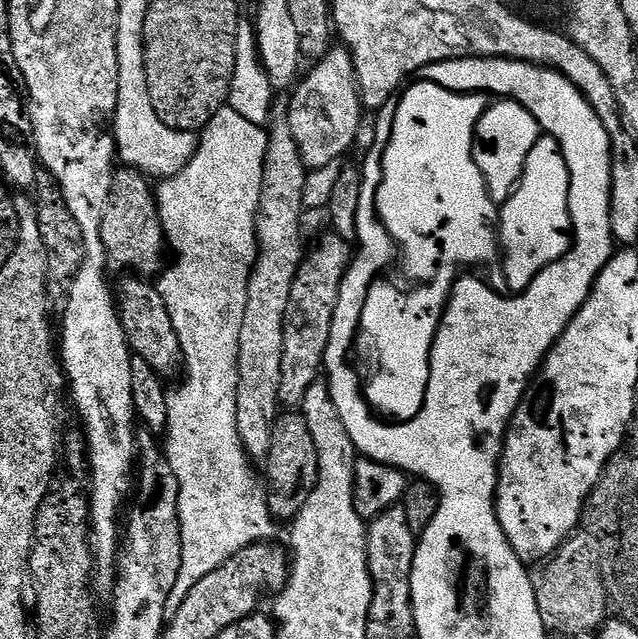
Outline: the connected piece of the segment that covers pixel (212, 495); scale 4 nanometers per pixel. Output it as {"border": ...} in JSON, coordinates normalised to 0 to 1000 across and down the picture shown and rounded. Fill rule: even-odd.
{"border":[[[356,164],[356,166],[351,166],[351,167],[346,167],[346,169],[345,169],[345,171],[343,171],[343,174],[342,174],[342,175],[340,175],[340,177],[339,177],[339,178],[337,178],[337,180],[335,180],[335,182],[334,182],[334,183],[332,183],[332,189],[326,189],[326,196],[324,196],[324,197],[323,197],[323,199],[320,199],[320,200],[317,200],[317,203],[315,203],[315,207],[313,207],[313,216],[312,216],[312,219],[310,219],[310,232],[309,232],[309,233],[307,233],[307,239],[306,239],[306,241],[304,241],[304,244],[303,244],[303,246],[301,246],[301,252],[299,252],[299,254],[298,254],[298,255],[296,255],[296,258],[295,258],[295,260],[292,260],[292,261],[290,261],[290,264],[287,264],[287,266],[285,266],[285,268],[284,268],[284,269],[282,269],[282,271],[276,271],[276,272],[274,272],[274,274],[271,274],[271,275],[270,275],[270,279],[266,279],[266,280],[255,280],[255,282],[252,282],[252,285],[249,285],[249,286],[248,286],[248,288],[246,288],[246,293],[245,293],[245,310],[246,310],[246,315],[248,315],[248,332],[249,332],[249,333],[251,333],[251,340],[252,340],[252,341],[254,341],[254,357],[255,357],[255,358],[257,358],[257,365],[259,365],[259,366],[260,366],[260,379],[262,379],[262,382],[263,382],[263,387],[265,387],[265,391],[266,391],[266,393],[268,393],[268,394],[270,394],[270,399],[271,399],[271,393],[273,393],[273,413],[270,413],[270,415],[268,415],[268,418],[266,418],[266,413],[265,413],[265,416],[262,416],[262,418],[260,418],[260,419],[259,419],[259,423],[255,423],[255,424],[254,424],[254,426],[252,426],[252,430],[251,430],[251,435],[249,435],[249,437],[248,437],[248,438],[246,438],[246,443],[245,443],[245,448],[246,448],[246,452],[248,452],[248,457],[251,457],[251,459],[252,459],[252,462],[254,462],[254,463],[255,463],[255,465],[257,465],[257,471],[259,471],[259,473],[260,473],[260,476],[262,476],[262,477],[263,477],[263,496],[270,496],[270,509],[276,509],[276,527],[282,527],[282,546],[284,546],[284,548],[285,548],[285,560],[287,560],[287,563],[288,563],[288,585],[287,585],[287,587],[285,587],[285,588],[284,588],[284,593],[285,593],[285,592],[287,592],[287,593],[285,593],[285,601],[282,601],[282,603],[281,603],[281,606],[279,606],[279,607],[276,607],[276,609],[274,609],[274,612],[273,612],[273,607],[271,607],[271,610],[268,610],[268,612],[266,612],[266,613],[265,613],[265,617],[263,617],[263,659],[262,659],[262,660],[260,660],[260,673],[259,673],[259,676],[257,676],[257,704],[259,704],[259,707],[260,707],[260,714],[262,714],[262,715],[263,715],[263,721],[265,721],[265,723],[266,723],[266,726],[268,726],[268,728],[270,728],[270,740],[276,740],[276,753],[277,753],[277,754],[279,754],[279,757],[281,757],[281,759],[282,759],[282,840],[284,840],[284,842],[285,842],[285,876],[284,876],[284,878],[282,878],[282,903],[276,903],[276,917],[273,917],[273,919],[271,919],[271,920],[270,920],[270,928],[268,928],[268,931],[265,931],[265,934],[263,934],[263,953],[262,953],[262,955],[260,955],[260,959],[262,959],[262,964],[270,964],[270,962],[273,962],[273,961],[274,961],[274,959],[276,959],[276,953],[282,953],[282,947],[284,947],[284,944],[285,944],[285,942],[287,942],[287,941],[288,941],[288,934],[295,934],[295,926],[296,926],[296,925],[299,925],[299,922],[301,922],[301,920],[304,920],[304,919],[306,919],[306,915],[307,915],[307,914],[310,914],[310,911],[313,911],[313,908],[317,908],[317,906],[318,906],[318,903],[326,903],[326,897],[332,897],[332,890],[345,890],[345,884],[351,884],[351,878],[357,878],[357,876],[359,876],[359,875],[362,875],[362,872],[364,872],[364,870],[367,870],[367,869],[368,869],[368,867],[370,867],[370,865],[376,865],[376,859],[382,859],[382,858],[384,858],[384,856],[387,856],[387,853],[390,853],[390,850],[403,850],[403,848],[406,848],[406,847],[423,847],[423,845],[428,845],[428,844],[429,844],[429,842],[431,842],[431,839],[429,839],[429,823],[433,823],[433,818],[431,818],[431,814],[429,814],[429,812],[428,812],[428,811],[426,811],[426,808],[425,808],[425,803],[423,803],[423,790],[422,790],[422,786],[420,786],[420,775],[418,775],[418,770],[417,770],[417,768],[415,768],[415,767],[414,767],[414,762],[412,762],[412,757],[411,757],[411,756],[409,756],[409,754],[408,754],[408,750],[406,750],[406,756],[408,756],[408,757],[404,757],[404,750],[403,750],[403,746],[401,746],[401,745],[398,745],[398,737],[397,737],[397,734],[395,734],[395,732],[392,732],[392,729],[395,729],[395,720],[393,720],[393,717],[392,717],[392,714],[390,714],[390,712],[387,712],[387,709],[386,709],[386,703],[384,703],[384,700],[382,700],[382,696],[381,696],[381,695],[379,695],[379,690],[378,690],[378,687],[376,687],[376,671],[373,671],[373,670],[371,670],[371,668],[370,668],[370,609],[371,609],[371,607],[373,607],[373,548],[375,548],[375,546],[376,546],[376,509],[382,509],[382,477],[389,477],[389,443],[390,443],[390,440],[392,440],[392,435],[393,435],[393,433],[395,433],[395,427],[397,427],[397,426],[398,426],[398,416],[400,416],[400,415],[401,415],[401,408],[403,408],[403,407],[404,407],[404,366],[403,366],[403,365],[401,365],[401,346],[403,346],[403,344],[404,344],[404,329],[406,329],[406,327],[408,327],[408,302],[409,302],[409,300],[411,300],[411,291],[412,291],[412,290],[414,290],[414,252],[415,252],[415,250],[417,250],[417,241],[418,241],[418,239],[420,239],[420,221],[422,221],[422,219],[423,219],[423,213],[422,213],[422,210],[420,210],[420,205],[418,205],[418,200],[417,200],[417,199],[415,199],[415,197],[411,197],[411,196],[408,196],[408,194],[397,194],[397,192],[393,192],[393,189],[389,189],[389,186],[387,186],[387,185],[384,185],[384,183],[379,183],[379,182],[378,182],[378,180],[376,180],[376,178],[375,178],[375,177],[370,177],[370,172],[368,172],[368,171],[365,171],[365,169],[364,169],[364,167],[361,167],[361,166],[359,166],[359,164]]]}

